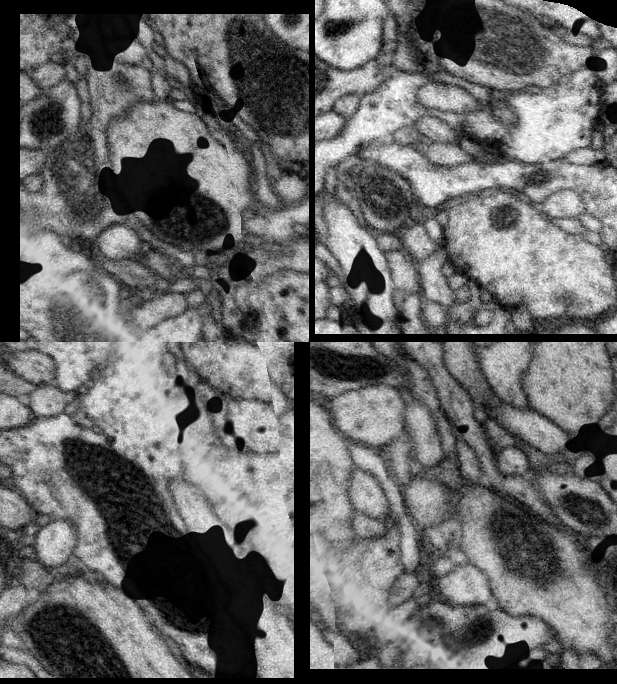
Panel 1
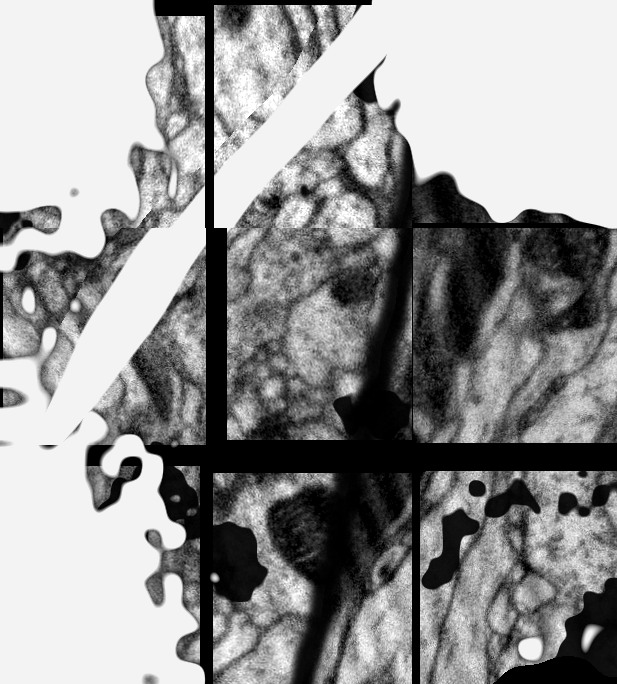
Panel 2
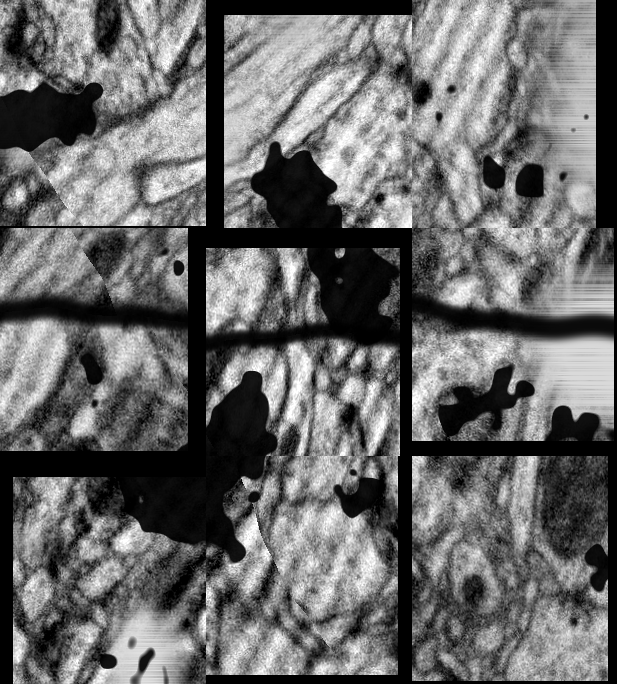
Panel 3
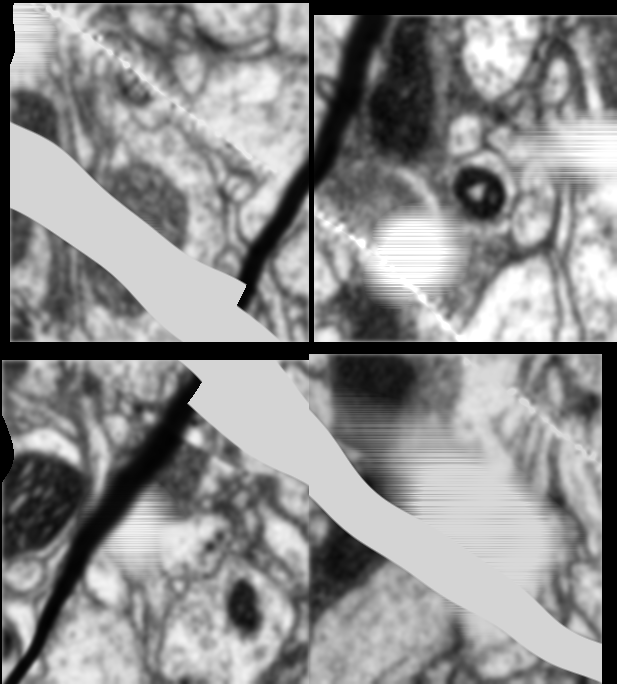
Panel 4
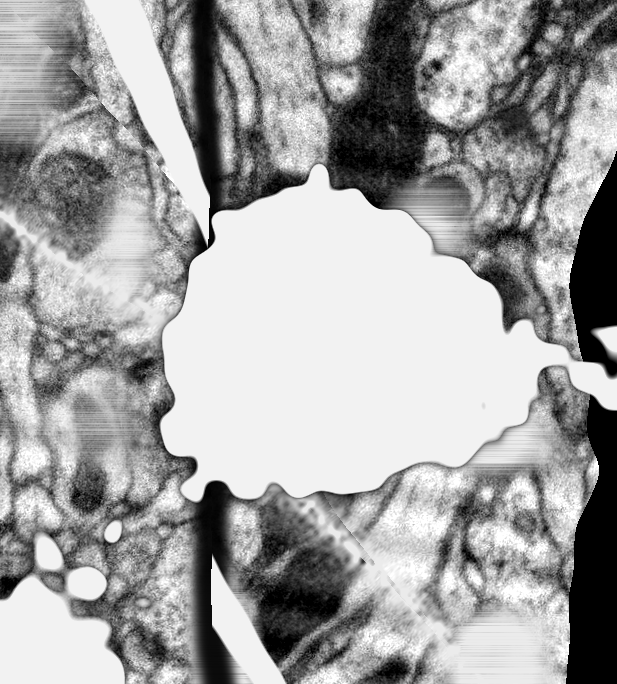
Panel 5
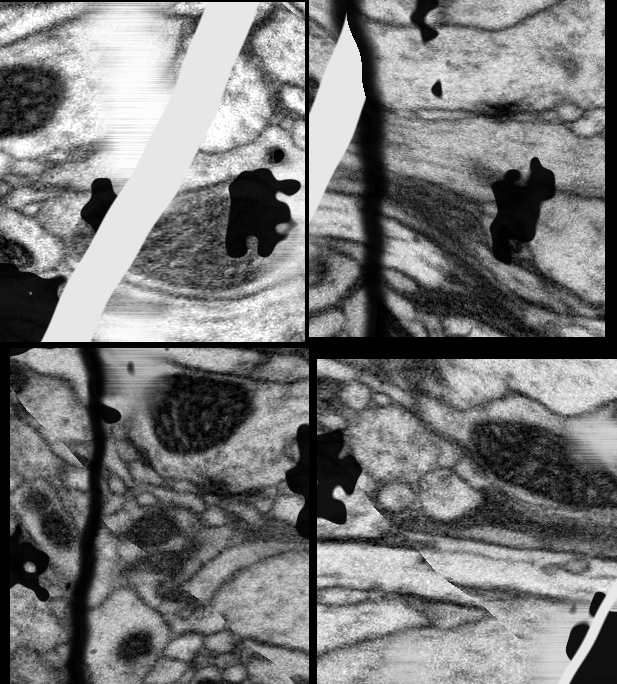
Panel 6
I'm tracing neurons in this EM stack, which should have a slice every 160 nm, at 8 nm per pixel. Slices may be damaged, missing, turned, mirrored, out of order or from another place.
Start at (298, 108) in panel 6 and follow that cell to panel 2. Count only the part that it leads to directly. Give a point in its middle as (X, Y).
(295, 212)

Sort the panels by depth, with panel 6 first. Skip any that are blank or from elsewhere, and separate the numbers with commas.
6, 2, 5, 4, 3, 1

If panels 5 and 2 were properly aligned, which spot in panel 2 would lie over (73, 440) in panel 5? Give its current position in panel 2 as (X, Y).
(74, 330)

